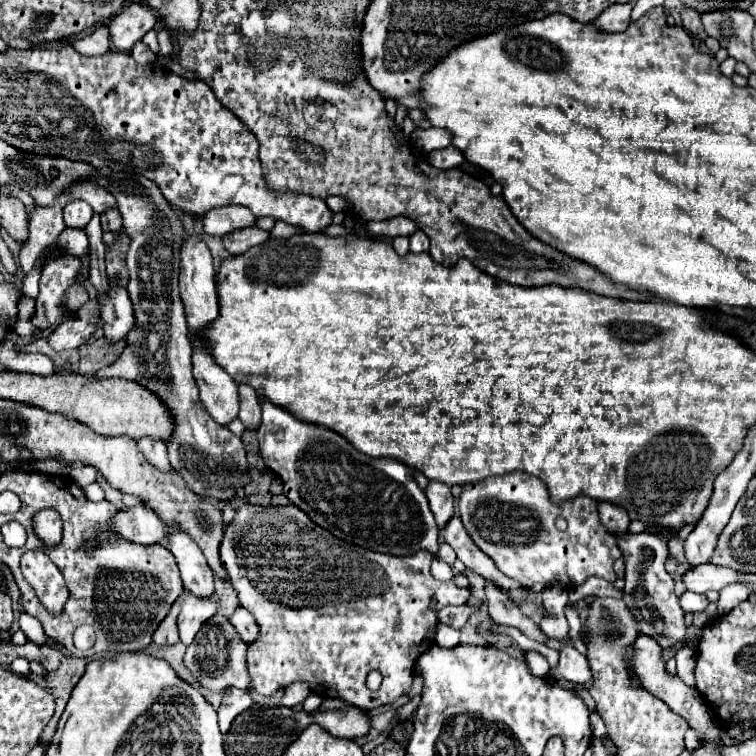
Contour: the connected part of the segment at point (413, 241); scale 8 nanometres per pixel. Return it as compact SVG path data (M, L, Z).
M420 229L410 235L410 251L412 251L412 253L428 251L428 237L426 237Z

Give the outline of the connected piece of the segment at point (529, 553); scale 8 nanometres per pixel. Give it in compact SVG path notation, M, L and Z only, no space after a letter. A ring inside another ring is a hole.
M508 473L508 477L490 477L488 481L480 481L476 485L464 485L458 501L460 519L470 539L496 563L506 577L524 587L532 587L534 583L562 583L576 587L592 575L606 581L616 579L612 565L620 557L620 549L616 545L616 537L612 537L612 533L600 525L596 505L596 501L584 495L574 497L564 505L552 505L548 489L544 489L544 481L538 477L528 477L528 473Z

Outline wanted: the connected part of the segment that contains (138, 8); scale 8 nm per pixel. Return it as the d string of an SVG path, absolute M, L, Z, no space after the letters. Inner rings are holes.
M140 3L126 7L120 15L112 19L108 25L114 47L120 51L130 51L134 43L138 43L150 29L156 25L156 15Z

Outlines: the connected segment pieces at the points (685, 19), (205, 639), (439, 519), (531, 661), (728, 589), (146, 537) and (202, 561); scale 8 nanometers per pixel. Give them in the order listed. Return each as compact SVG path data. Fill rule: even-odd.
M686 7L682 11L682 23L684 23L684 29L688 33L692 33L692 35L700 35L702 33L702 39L706 39L706 33L704 33L704 27L702 27L702 19L694 9Z
M204 623L196 641L192 645L188 645L184 663L196 675L200 685L208 687L210 691L224 691L228 687L246 689L248 671L246 671L246 663L244 663L244 653L246 653L246 643L240 639L238 631L234 631L232 625Z
M430 481L430 485L426 487L426 497L430 501L430 509L436 517L436 523L442 529L446 521L454 515L454 497L450 493L450 487L440 481Z
M526 651L526 663L528 663L528 669L532 669L536 677L544 677L550 669L546 657L542 657L538 651Z
M737 583L726 586L719 591L719 600L717 601L718 614L725 615L726 613L729 613L742 601L747 600L751 593L752 591L743 584Z
M146 505L122 507L120 513L110 523L112 523L112 529L118 531L118 535L142 545L160 543L162 537L166 535L162 519L156 515L154 509Z
M178 525L168 527L168 543L180 567L184 587L196 597L208 597L214 591L214 573L204 553Z

